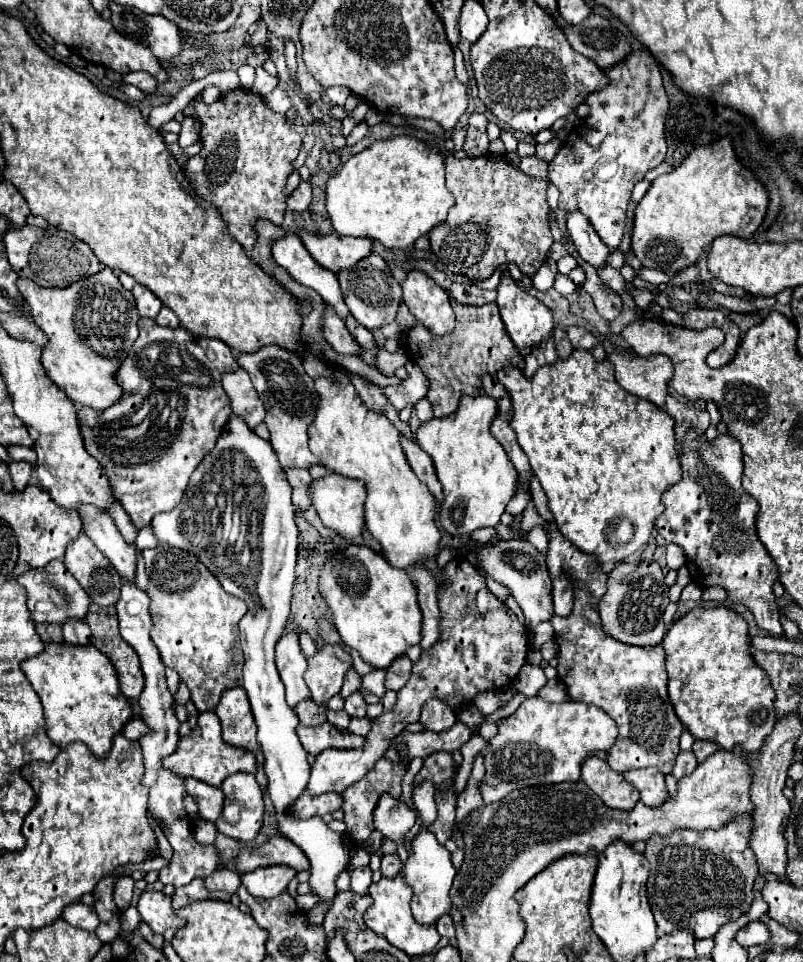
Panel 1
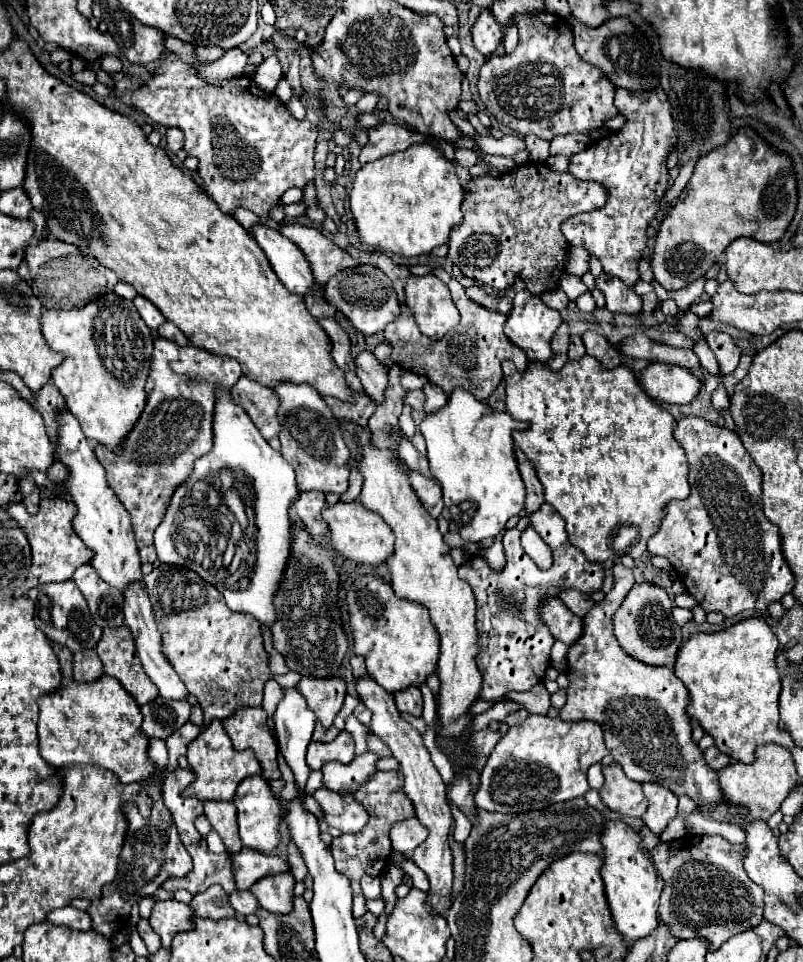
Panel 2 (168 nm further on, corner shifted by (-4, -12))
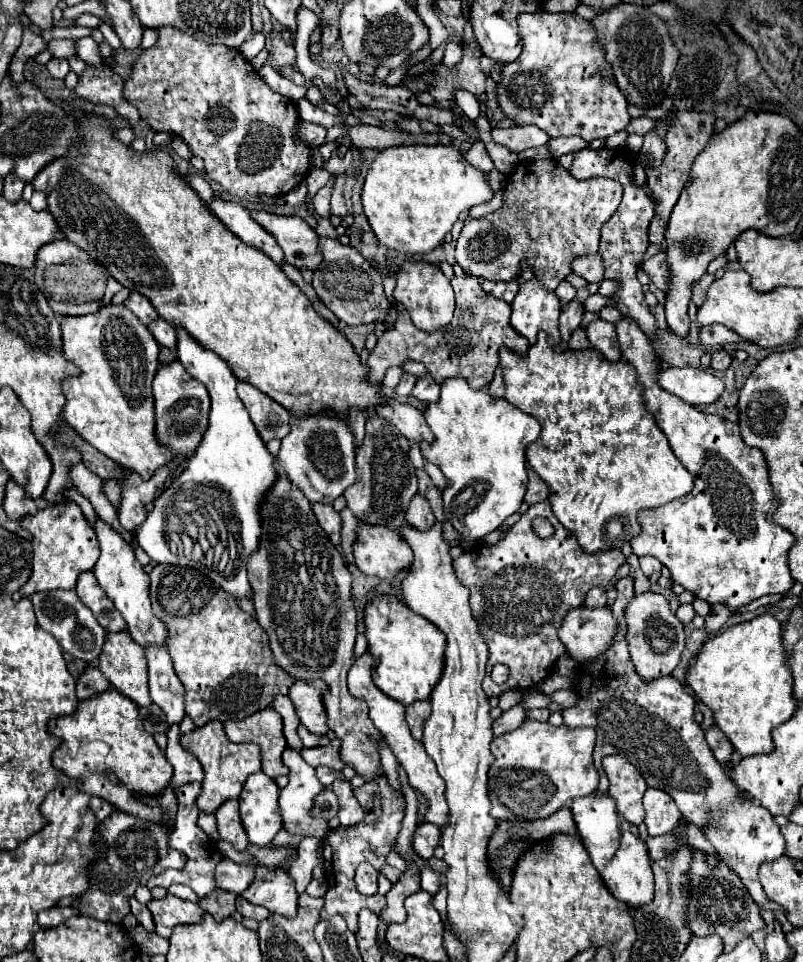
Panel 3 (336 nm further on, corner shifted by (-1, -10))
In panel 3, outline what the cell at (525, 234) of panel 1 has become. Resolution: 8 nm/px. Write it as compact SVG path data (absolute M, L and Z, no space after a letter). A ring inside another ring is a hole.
M528 160L516 164L514 172L506 178L504 184L504 206L480 220L466 218L464 228L460 232L460 238L456 242L456 262L464 268L466 274L488 278L494 282L508 282L518 278L522 270L522 260L526 260L536 278L548 288L556 290L556 286L572 274L572 260L576 256L588 256L598 252L598 240L600 240L600 228L608 218L616 212L620 198L622 198L622 186L616 180L608 178L592 178L592 180L576 180L572 174L560 166L558 160Z

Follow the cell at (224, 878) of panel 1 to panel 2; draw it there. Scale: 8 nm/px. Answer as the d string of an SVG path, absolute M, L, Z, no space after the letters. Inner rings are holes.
M235 890L233 894L229 894L229 904L233 906L235 912L239 914L255 914L255 910L259 908L255 896L247 890L247 892L239 892Z

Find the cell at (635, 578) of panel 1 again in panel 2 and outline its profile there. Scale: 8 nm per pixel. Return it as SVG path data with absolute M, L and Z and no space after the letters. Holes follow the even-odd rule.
M649 582L635 584L613 616L613 634L619 640L619 646L639 662L651 666L673 666L683 640L681 628L673 622L671 610L671 598L661 586Z

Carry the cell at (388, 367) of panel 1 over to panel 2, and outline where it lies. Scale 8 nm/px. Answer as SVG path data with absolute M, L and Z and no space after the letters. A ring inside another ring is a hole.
M395 364L389 370L389 384L387 384L387 400L377 406L375 414L369 418L369 430L373 434L373 444L379 448L395 450L399 442L399 416L403 410L403 396L407 390L399 384L403 370Z

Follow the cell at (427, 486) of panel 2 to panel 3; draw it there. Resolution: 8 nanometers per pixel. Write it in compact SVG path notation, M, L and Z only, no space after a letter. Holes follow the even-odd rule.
M414 496L408 512L406 512L406 522L410 526L416 526L416 530L428 530L434 526L434 516L432 516L432 510L430 510L430 504L426 498L422 496Z

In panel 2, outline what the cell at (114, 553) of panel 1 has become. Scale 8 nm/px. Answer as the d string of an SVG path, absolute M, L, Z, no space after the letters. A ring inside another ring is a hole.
M131 584L131 588L127 588L127 596L125 596L125 624L131 628L133 638L135 638L135 646L137 646L137 654L139 660L143 664L143 670L147 672L147 676L153 680L153 684L159 688L159 694L163 698L171 698L171 700L183 700L189 692L183 686L183 682L179 680L179 676L175 674L175 670L171 668L169 660L163 656L161 652L161 634L157 630L157 622L155 622L155 614L147 596L147 588L145 584Z

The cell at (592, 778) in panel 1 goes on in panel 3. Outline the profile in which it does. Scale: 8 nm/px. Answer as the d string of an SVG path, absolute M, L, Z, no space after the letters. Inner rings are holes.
M606 756L602 766L610 780L608 794L616 800L618 812L632 824L640 824L644 820L642 796L646 792L646 782L642 774L622 756Z

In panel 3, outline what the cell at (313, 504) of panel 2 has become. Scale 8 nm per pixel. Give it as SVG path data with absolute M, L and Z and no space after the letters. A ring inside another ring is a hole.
M314 504L312 506L322 530L328 534L334 546L340 546L340 530L342 530L342 520L340 514L330 506L330 504Z

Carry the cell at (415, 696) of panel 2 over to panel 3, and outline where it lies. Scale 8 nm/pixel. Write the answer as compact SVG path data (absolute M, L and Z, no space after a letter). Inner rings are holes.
M414 702L410 706L406 706L406 720L408 720L408 726L410 726L410 732L416 740L422 740L422 726L426 722L426 718L430 716L432 712L432 706L430 702Z

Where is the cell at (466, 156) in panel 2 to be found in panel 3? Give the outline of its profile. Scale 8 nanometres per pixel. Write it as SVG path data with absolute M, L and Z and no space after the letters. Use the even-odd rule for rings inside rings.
M476 140L476 142L472 144L472 148L466 152L466 158L468 158L468 162L470 162L472 166L476 166L476 168L480 168L480 170L484 170L484 172L490 172L490 170L496 168L482 140Z

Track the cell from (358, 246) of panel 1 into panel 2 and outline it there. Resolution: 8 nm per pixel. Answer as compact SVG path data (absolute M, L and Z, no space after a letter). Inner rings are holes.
M283 224L279 232L287 236L289 240L293 240L303 250L305 258L311 264L313 276L319 284L325 284L339 270L361 264L345 248L339 248L337 244L333 244L329 238L325 238L315 228L301 226L301 224Z

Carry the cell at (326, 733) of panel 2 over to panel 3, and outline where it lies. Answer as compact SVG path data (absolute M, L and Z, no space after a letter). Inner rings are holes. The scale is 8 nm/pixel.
M298 726L298 736L300 736L300 740L302 740L302 744L306 746L306 748L314 748L314 746L324 746L324 744L328 744L330 740L326 738L326 736L318 736L318 734L310 734L308 732L308 728L306 726Z

